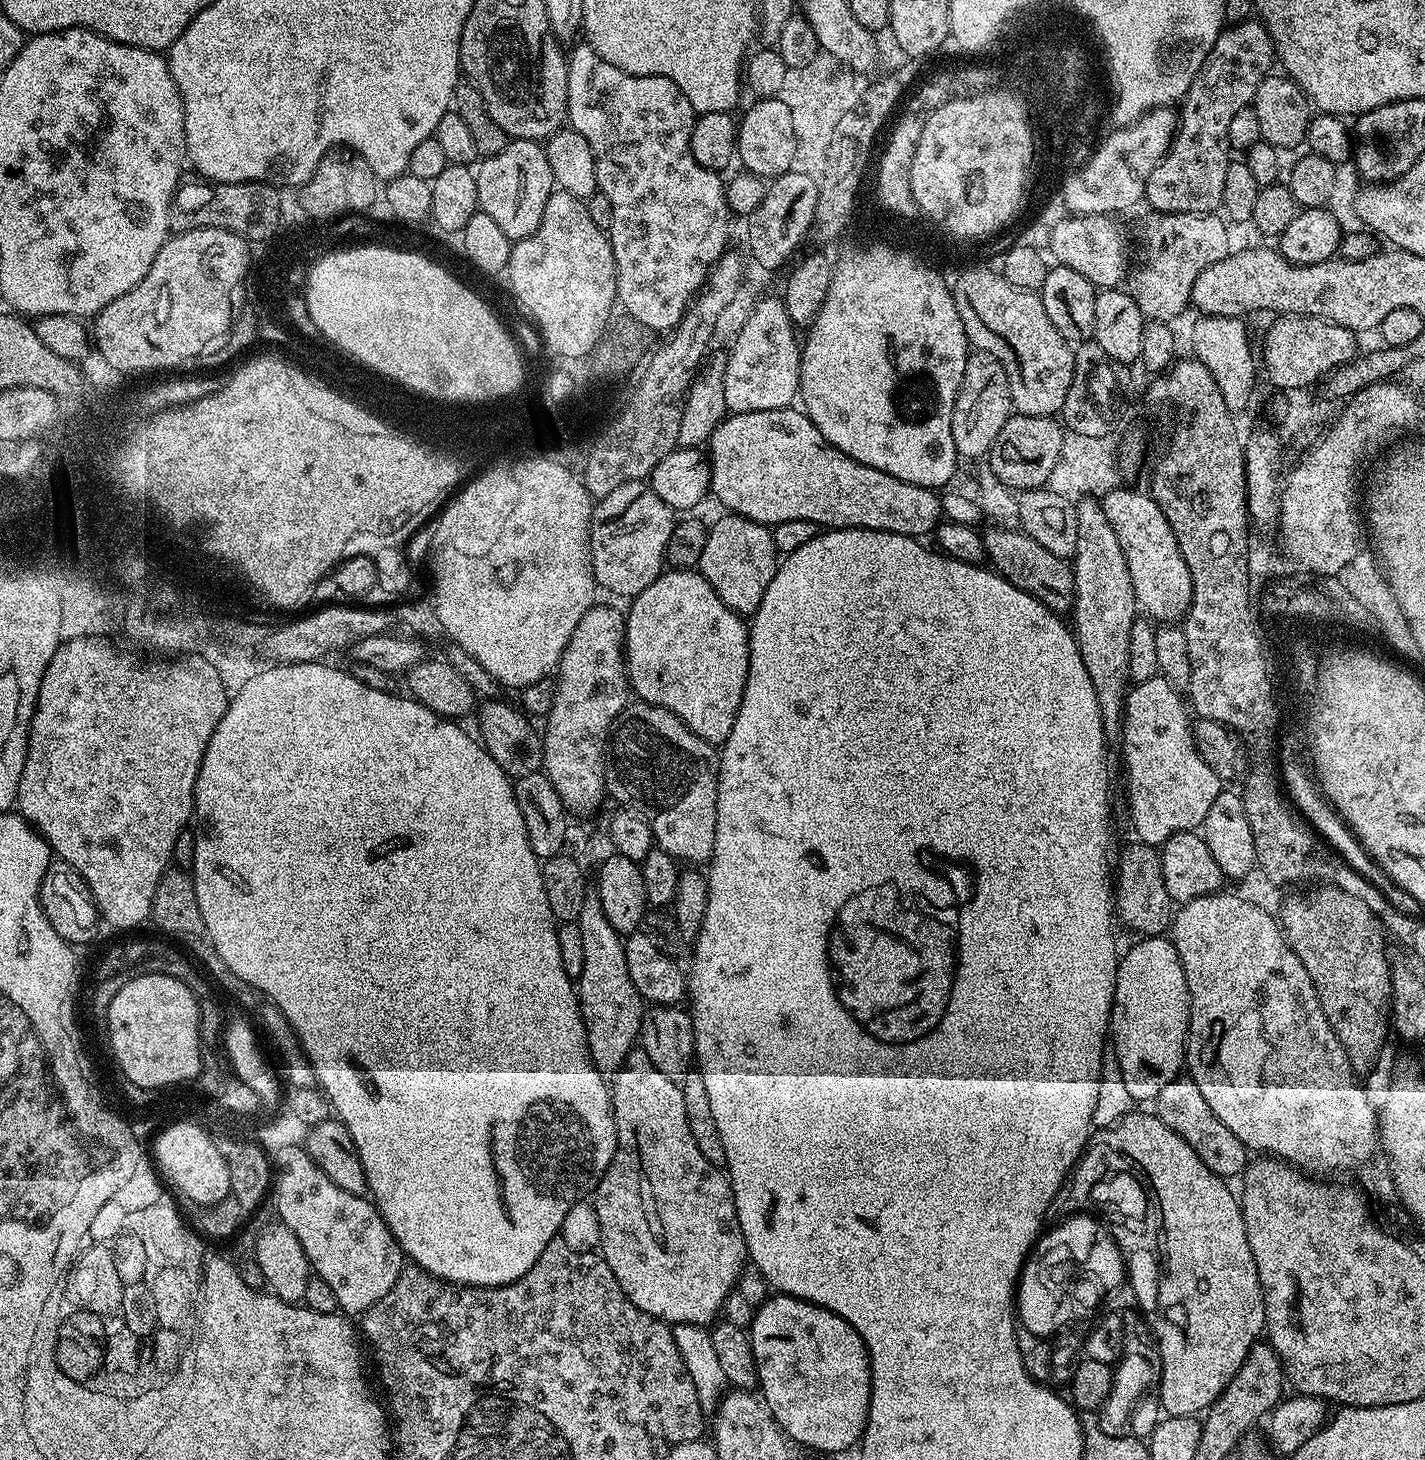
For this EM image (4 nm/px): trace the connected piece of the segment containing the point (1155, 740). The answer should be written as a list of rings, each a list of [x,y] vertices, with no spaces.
[[[1161,674],[1154,675],[1146,682],[1135,685],[1135,687],[1127,693],[1124,702],[1124,738],[1122,741],[1122,749],[1124,748],[1124,764],[1128,767],[1128,812],[1132,815],[1132,828],[1136,831],[1135,839],[1141,844],[1163,846],[1174,834],[1199,829],[1200,825],[1204,823],[1207,812],[1210,811],[1210,806],[1213,804],[1214,798],[1218,798],[1218,794],[1222,791],[1220,776],[1214,774],[1214,770],[1210,770],[1210,766],[1206,766],[1206,762],[1202,762],[1202,758],[1196,750],[1196,743],[1192,738],[1190,712],[1188,716],[1187,711],[1189,712],[1189,709],[1186,707],[1185,697]]]

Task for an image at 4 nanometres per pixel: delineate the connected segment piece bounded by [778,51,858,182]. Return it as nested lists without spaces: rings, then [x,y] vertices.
[[[820,51],[814,58],[814,62],[807,66],[798,66],[797,68],[788,68],[782,81],[782,90],[778,99],[786,102],[790,106],[790,118],[794,121],[794,162],[792,163],[793,172],[801,172],[817,182],[823,181],[828,175],[828,165],[830,162],[830,141],[834,138],[834,126],[842,122],[842,114],[846,114],[852,107],[858,96],[858,88],[850,79],[840,74],[841,65],[831,56],[830,53]]]

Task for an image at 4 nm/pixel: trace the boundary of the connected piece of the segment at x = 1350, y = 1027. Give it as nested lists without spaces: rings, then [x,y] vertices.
[[[1312,888],[1309,892],[1304,892],[1301,896],[1288,896],[1284,900],[1284,905],[1278,911],[1278,923],[1284,933],[1290,947],[1294,950],[1294,954],[1298,954],[1298,958],[1302,962],[1302,966],[1306,966],[1306,974],[1310,974],[1310,978],[1314,982],[1314,990],[1320,999],[1322,1010],[1326,1014],[1326,1018],[1330,1022],[1330,1026],[1334,1030],[1334,1034],[1340,1040],[1344,1053],[1350,1055],[1353,1061],[1356,1061],[1357,1068],[1364,1068],[1369,1060],[1376,1055],[1376,1049],[1386,1041],[1386,1037],[1390,1032],[1390,989],[1392,986],[1392,978],[1390,975],[1390,956],[1384,953],[1384,932],[1380,929],[1381,922],[1378,916],[1372,912],[1370,906],[1366,902],[1355,895],[1352,890],[1344,888]]]

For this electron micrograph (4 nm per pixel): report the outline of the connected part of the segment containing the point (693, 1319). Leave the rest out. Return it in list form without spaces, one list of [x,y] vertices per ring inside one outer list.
[[[633,1047],[632,1053],[624,1059],[624,1065],[611,1073],[610,1091],[614,1110],[614,1126],[616,1127],[616,1153],[610,1166],[605,1170],[604,1177],[598,1181],[594,1189],[594,1196],[596,1195],[594,1207],[598,1214],[598,1226],[600,1227],[599,1255],[604,1257],[606,1266],[610,1266],[614,1278],[618,1278],[618,1286],[622,1286],[626,1298],[630,1298],[630,1302],[634,1302],[634,1306],[638,1306],[638,1310],[642,1310],[645,1317],[662,1320],[668,1326],[677,1324],[711,1325],[717,1319],[715,1316],[721,1315],[728,1296],[737,1287],[737,1281],[748,1260],[748,1247],[744,1241],[734,1206],[732,1183],[721,1169],[706,1162],[702,1150],[698,1150],[698,1142],[694,1142],[694,1134],[690,1134],[690,1122],[686,1122],[686,1102],[682,1102],[682,1090],[679,1083],[671,1080],[666,1074],[662,1074],[662,1070],[658,1070],[658,1066],[654,1066],[654,1062],[650,1062],[650,1058],[645,1054],[643,1048]]]

